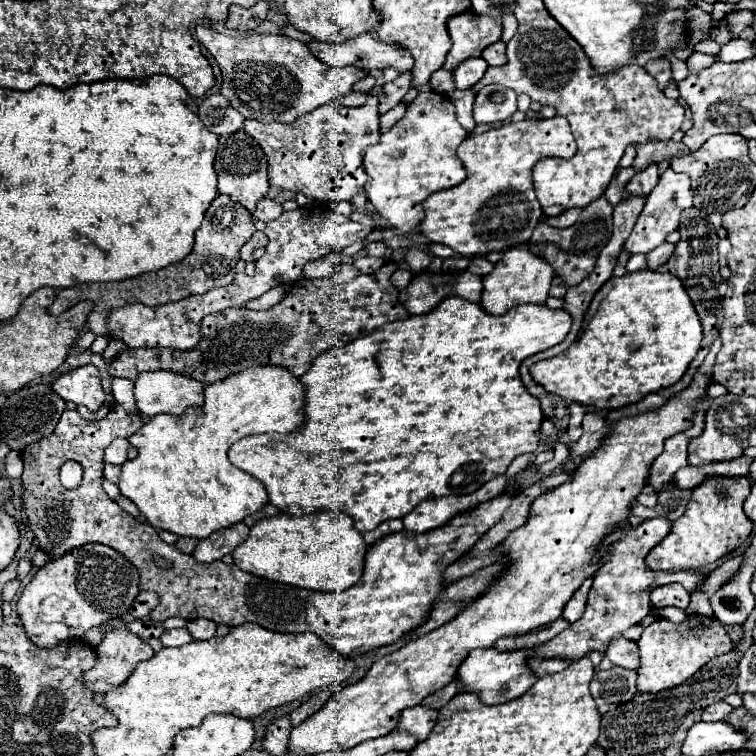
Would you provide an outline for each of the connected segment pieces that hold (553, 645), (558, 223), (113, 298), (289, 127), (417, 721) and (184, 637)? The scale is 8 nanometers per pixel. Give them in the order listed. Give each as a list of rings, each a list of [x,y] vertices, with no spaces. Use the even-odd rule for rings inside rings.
[[[652,518],[652,520],[644,520],[640,526],[629,527],[627,530],[616,530],[606,536],[603,541],[602,548],[595,556],[592,562],[595,564],[605,554],[607,550],[611,552],[611,558],[608,562],[600,566],[600,570],[594,574],[594,582],[588,594],[588,604],[586,604],[586,612],[584,616],[570,624],[564,632],[560,632],[560,636],[552,638],[550,642],[538,646],[534,652],[540,658],[582,658],[592,650],[598,652],[606,652],[606,646],[612,638],[620,636],[624,630],[628,630],[630,626],[638,624],[646,614],[650,614],[650,604],[648,604],[648,596],[656,586],[662,584],[680,583],[684,588],[692,593],[694,590],[701,588],[704,583],[704,573],[694,570],[680,571],[676,573],[670,572],[652,572],[644,558],[648,556],[648,552],[660,544],[660,540],[664,540],[664,536],[668,536],[672,528],[672,522],[666,518]]]
[[[570,210],[570,212],[564,212],[564,214],[558,216],[558,218],[544,218],[544,222],[550,224],[550,226],[554,226],[554,228],[570,228],[572,224],[578,222],[578,214],[580,214],[580,212],[582,212],[582,210]]]
[[[218,194],[210,208],[206,210],[202,226],[196,230],[196,242],[192,252],[186,256],[186,260],[176,262],[172,266],[166,266],[162,270],[156,270],[152,274],[142,274],[138,278],[128,278],[124,282],[96,282],[96,284],[78,284],[66,290],[60,290],[56,294],[56,300],[52,302],[50,310],[52,314],[62,314],[72,304],[78,304],[80,300],[92,300],[96,304],[94,312],[90,314],[90,330],[96,336],[110,336],[106,332],[106,318],[114,308],[126,306],[126,304],[148,304],[148,306],[160,306],[168,302],[176,302],[194,294],[204,294],[218,286],[228,286],[234,280],[234,266],[240,260],[238,252],[246,244],[246,240],[256,232],[252,224],[250,212],[238,204],[232,202],[226,194]]]
[[[370,94],[368,102],[360,108],[344,108],[336,102],[324,104],[296,118],[292,124],[262,124],[256,120],[246,120],[244,130],[268,156],[272,186],[302,192],[320,202],[350,200],[362,192],[364,184],[368,182],[368,174],[362,168],[362,150],[376,144],[380,138],[378,96]]]
[[[418,704],[418,706],[402,710],[398,728],[408,728],[408,732],[416,734],[416,738],[424,740],[428,736],[428,732],[432,732],[436,718],[438,718],[438,710]]]
[[[176,628],[176,630],[166,630],[160,640],[164,646],[184,646],[192,642],[192,636],[186,628]]]

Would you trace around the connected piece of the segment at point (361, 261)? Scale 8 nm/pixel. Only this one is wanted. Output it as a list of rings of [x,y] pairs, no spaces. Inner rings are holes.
[[[364,256],[364,258],[356,258],[356,268],[360,270],[360,272],[364,272],[364,274],[368,274],[368,272],[376,272],[382,264],[384,264],[386,260],[384,258],[372,258],[372,256]]]

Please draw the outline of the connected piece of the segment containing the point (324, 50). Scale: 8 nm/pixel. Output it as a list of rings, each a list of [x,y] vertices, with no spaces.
[[[360,34],[344,42],[320,42],[312,40],[306,44],[310,52],[326,62],[328,66],[356,66],[362,70],[384,70],[394,66],[400,72],[412,70],[412,58],[402,48],[384,44],[372,34]]]

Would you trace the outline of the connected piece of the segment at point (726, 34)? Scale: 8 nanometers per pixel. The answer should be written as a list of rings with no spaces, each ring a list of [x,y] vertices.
[[[726,20],[714,22],[714,28],[712,28],[712,32],[710,32],[710,38],[712,38],[714,42],[718,42],[720,46],[728,44],[728,42],[732,40],[732,34],[730,34],[730,30],[728,30],[728,22],[726,22]]]

